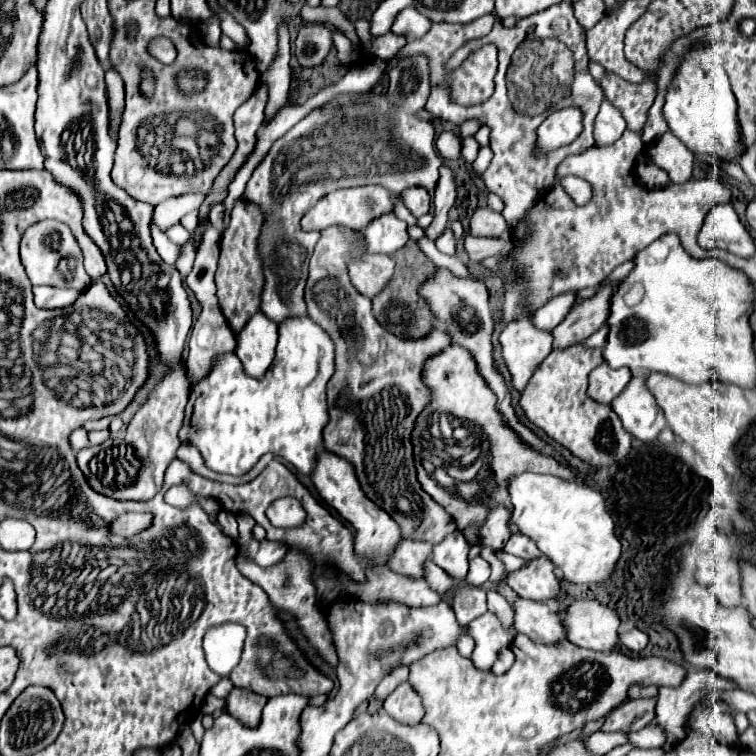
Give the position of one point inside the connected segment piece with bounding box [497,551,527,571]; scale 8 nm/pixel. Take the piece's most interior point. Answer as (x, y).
(511, 562)

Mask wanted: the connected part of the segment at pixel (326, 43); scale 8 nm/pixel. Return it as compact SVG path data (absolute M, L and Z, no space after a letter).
M311 23L299 29L295 55L301 67L317 67L325 61L333 47L333 31L323 23Z

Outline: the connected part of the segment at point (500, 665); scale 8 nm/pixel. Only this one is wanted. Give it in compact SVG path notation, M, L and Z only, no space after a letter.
M503 649L501 653L499 653L499 659L497 659L497 663L493 665L493 673L497 673L497 675L501 675L501 673L505 673L511 665L513 665L513 661L515 661L515 655L513 655L513 651L511 649Z

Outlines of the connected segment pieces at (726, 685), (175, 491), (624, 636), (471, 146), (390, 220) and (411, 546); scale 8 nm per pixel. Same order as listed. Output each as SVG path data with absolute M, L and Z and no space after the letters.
M695 669L695 671L687 671L689 675L685 675L685 681L679 685L679 687L660 687L658 689L658 700L655 707L656 719L658 724L667 733L667 743L663 746L665 753L671 751L671 749L685 736L685 722L689 715L689 711L693 709L693 705L703 699L705 695L709 695L711 691L715 689L733 689L735 685L727 679L721 679L717 673L709 671L709 669Z
M175 485L165 493L165 501L169 501L171 505L177 505L181 509L187 507L189 503L193 503L191 499L195 499L195 495L187 489L187 485Z
M639 629L621 631L621 643L633 653L641 653L647 647L647 643L649 643L649 635L639 631Z
M467 137L467 139L463 139L461 157L463 157L467 163L473 163L473 161L475 161L477 151L479 151L479 143L475 141L475 137Z
M393 213L371 221L363 233L367 239L369 253L395 255L395 251L399 251L409 241L407 223L397 219Z
M399 541L397 549L389 557L389 569L395 573L401 573L405 577L423 579L425 577L425 561L431 557L433 545L423 541Z

